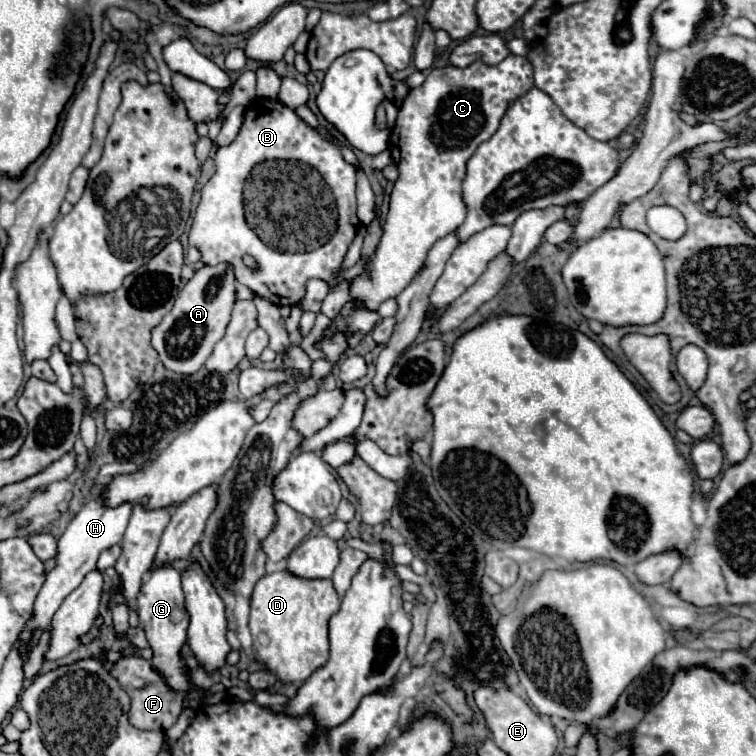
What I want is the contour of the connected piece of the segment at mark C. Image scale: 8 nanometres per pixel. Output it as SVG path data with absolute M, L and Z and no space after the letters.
M510 54L498 66L476 60L466 68L452 64L434 68L422 86L408 92L390 136L390 154L400 178L390 194L390 212L370 262L372 270L352 282L352 298L376 310L386 298L400 294L424 264L424 254L432 244L464 222L468 212L462 198L466 162L482 142L494 136L510 102L516 102L532 86L530 60Z

